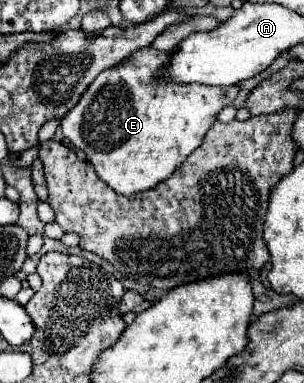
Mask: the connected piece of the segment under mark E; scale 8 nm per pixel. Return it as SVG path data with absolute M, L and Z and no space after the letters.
M142 48L134 52L126 62L116 64L96 76L96 80L82 94L80 102L62 118L60 128L76 148L84 150L88 162L96 168L96 174L118 194L138 194L154 188L166 180L178 164L182 164L204 140L218 112L232 104L240 86L202 86L202 84L174 84L166 78L156 78L156 66L170 64L170 54L156 48Z

